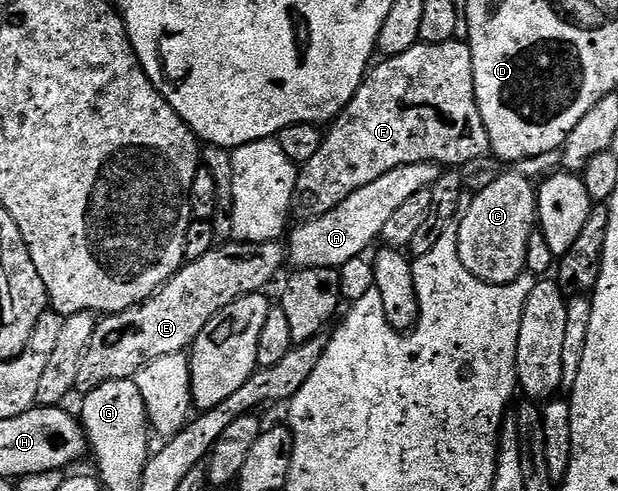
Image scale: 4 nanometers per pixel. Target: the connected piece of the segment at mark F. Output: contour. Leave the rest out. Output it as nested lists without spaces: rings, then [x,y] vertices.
[[[460,39],[437,45],[417,43],[397,57],[381,60],[381,65],[365,76],[354,99],[340,116],[331,122],[328,134],[323,134],[320,145],[306,162],[302,175],[296,179],[295,204],[308,212],[309,218],[321,217],[338,207],[350,195],[374,179],[382,179],[386,171],[403,165],[431,161],[441,167],[460,167],[467,161],[489,156],[488,132],[482,123],[476,102],[476,84],[472,70],[472,49]]]

